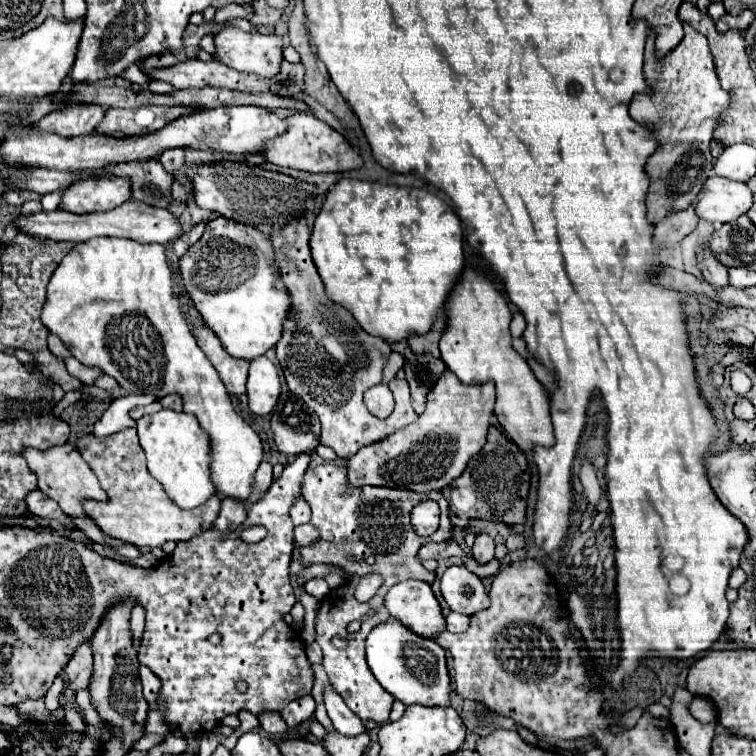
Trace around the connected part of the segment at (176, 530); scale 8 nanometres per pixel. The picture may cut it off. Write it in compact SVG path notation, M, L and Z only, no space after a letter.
M125 428L105 438L85 434L77 440L77 450L81 452L83 460L91 466L91 470L97 474L103 490L109 494L107 502L89 500L83 504L85 512L105 534L143 548L143 546L163 546L165 542L171 540L173 542L191 540L213 526L219 514L221 504L219 496L213 494L205 504L193 510L179 508L167 496L167 492L163 492L163 486L149 474L145 454L139 446L135 428Z

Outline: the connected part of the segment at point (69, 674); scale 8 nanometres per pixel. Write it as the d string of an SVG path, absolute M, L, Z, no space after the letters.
M87 640L87 642L79 644L79 648L71 656L69 664L65 666L67 684L73 690L79 690L89 684L91 672L93 672L93 652L91 652L91 640Z

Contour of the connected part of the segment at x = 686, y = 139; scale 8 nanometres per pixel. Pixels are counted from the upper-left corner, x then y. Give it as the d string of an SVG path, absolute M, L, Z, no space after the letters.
M685 24L685 38L663 58L655 56L655 30L649 30L645 46L645 78L653 84L655 92L649 96L635 94L629 104L629 114L633 120L649 120L649 124L655 124L659 146L647 160L645 172L651 178L647 218L651 224L657 224L663 216L687 208L713 170L709 144L723 112L729 108L729 94L717 80L707 38L689 24Z

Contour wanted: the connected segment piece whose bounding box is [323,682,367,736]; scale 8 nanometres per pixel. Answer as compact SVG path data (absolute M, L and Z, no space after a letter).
M327 682L327 686L323 686L323 702L327 706L327 714L333 722L333 726L337 728L337 732L345 734L345 736L355 736L365 732L365 724L347 708L345 700L339 696L339 692L335 692L333 684Z

